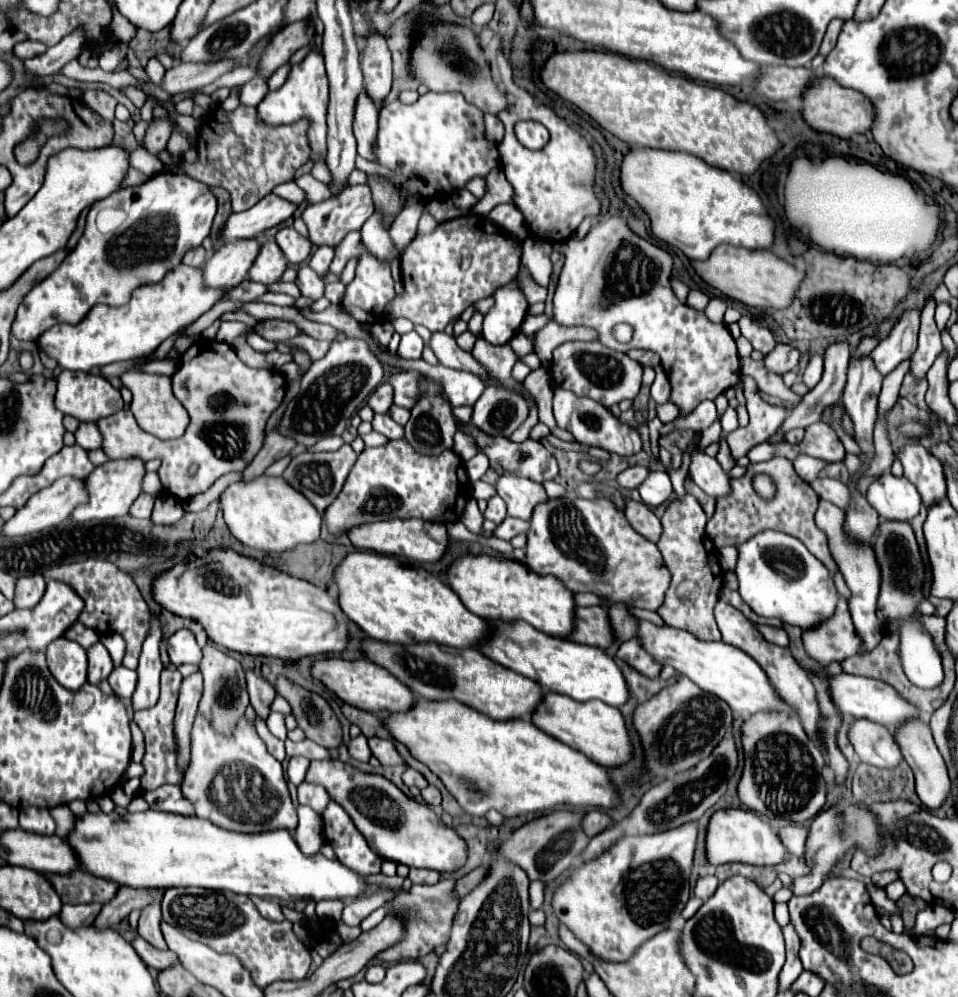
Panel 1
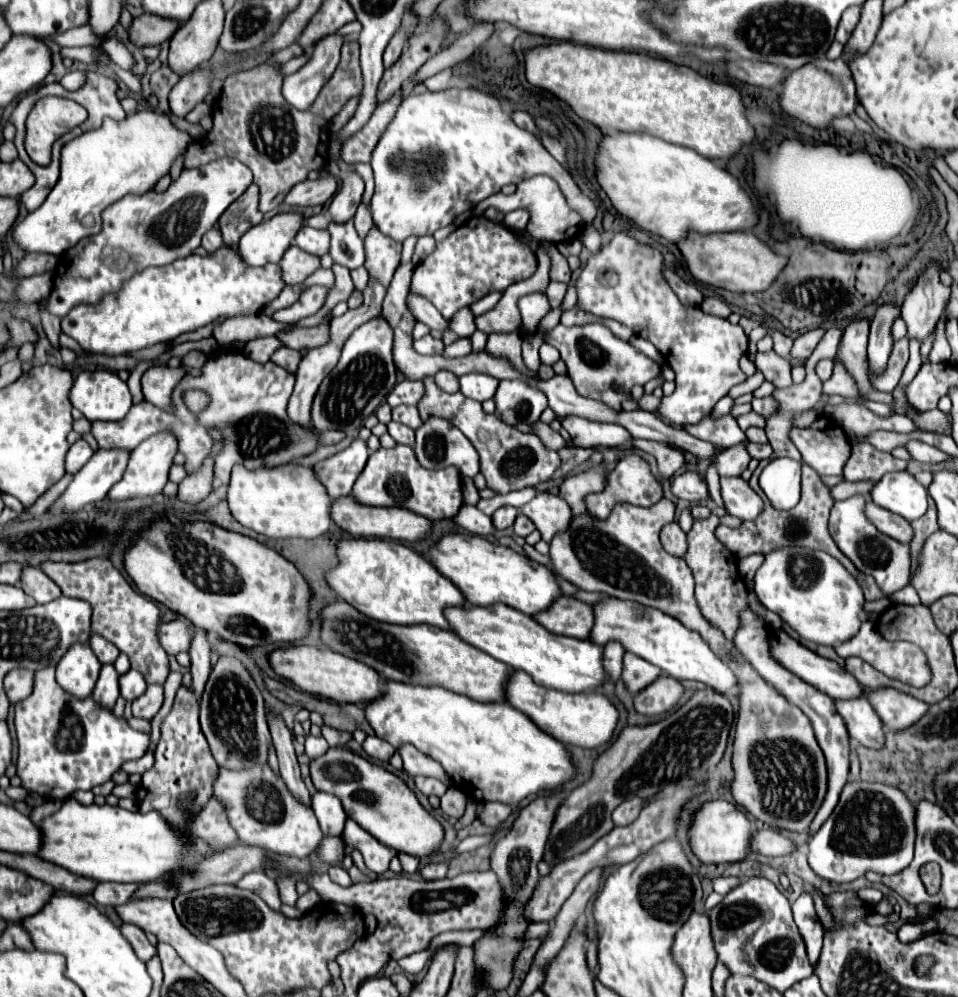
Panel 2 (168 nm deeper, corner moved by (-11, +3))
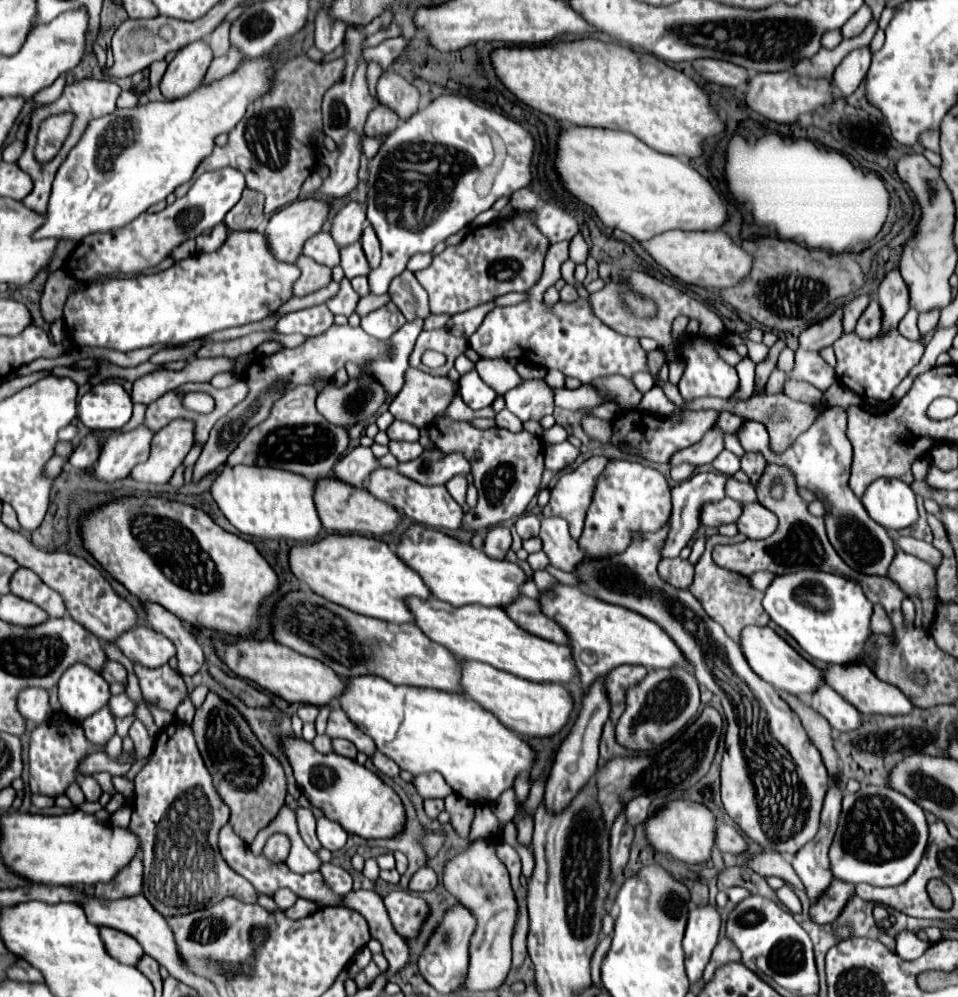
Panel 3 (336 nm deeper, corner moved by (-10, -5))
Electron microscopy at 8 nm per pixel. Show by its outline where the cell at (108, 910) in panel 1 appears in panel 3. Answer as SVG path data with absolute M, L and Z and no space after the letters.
M273 834L265 846L263 846L263 856L273 862L273 864L279 864L279 862L285 862L287 856L289 856L289 838L285 834Z

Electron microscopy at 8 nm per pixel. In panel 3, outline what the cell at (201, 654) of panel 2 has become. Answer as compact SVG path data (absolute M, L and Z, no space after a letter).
M147 602L145 612L147 612L149 626L155 632L165 634L175 644L177 660L179 660L177 670L187 676L197 674L199 668L205 664L205 654L203 654L203 648L199 646L195 634L177 616L173 616L169 610L165 610L159 604Z

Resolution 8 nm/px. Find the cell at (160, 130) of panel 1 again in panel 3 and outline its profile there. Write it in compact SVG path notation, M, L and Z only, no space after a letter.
M231 48L225 56L215 58L215 60L211 62L211 66L209 66L209 70L207 70L207 74L205 74L205 78L203 78L201 84L207 86L207 84L211 84L211 82L215 82L215 80L219 80L219 78L223 78L223 76L235 72L235 68L239 66L241 60L243 60L243 56L241 56L235 48Z

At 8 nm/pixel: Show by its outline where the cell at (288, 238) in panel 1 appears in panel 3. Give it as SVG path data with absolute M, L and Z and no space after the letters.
M319 232L311 236L303 246L303 254L329 268L339 264L339 246L333 242L329 232Z

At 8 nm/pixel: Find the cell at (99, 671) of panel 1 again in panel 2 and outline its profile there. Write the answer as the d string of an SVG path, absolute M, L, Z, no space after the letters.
M112 664L102 666L100 678L96 682L96 688L92 692L92 698L102 706L102 708L114 708L116 700L118 700L118 674L114 670Z

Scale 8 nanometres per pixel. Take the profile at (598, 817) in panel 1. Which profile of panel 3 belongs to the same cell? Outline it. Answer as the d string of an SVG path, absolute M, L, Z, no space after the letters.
M639 796L637 800L631 800L627 806L625 806L625 816L627 816L627 822L631 826L639 826L647 820L649 816L649 804L651 800L647 796Z

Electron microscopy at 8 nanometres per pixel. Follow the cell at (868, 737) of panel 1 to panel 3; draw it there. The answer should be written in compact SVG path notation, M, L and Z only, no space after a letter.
M827 684L811 694L811 708L827 718L831 728L837 732L853 732L861 724L859 710L853 704L847 704L847 700Z

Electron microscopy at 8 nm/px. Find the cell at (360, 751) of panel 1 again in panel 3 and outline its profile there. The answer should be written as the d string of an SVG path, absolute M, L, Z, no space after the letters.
M373 752L371 754L371 762L375 764L375 768L379 770L379 772L383 772L383 774L387 774L387 776L391 776L391 778L395 778L397 774L399 774L399 766L391 760L391 758L387 758L385 754L381 754L381 752Z

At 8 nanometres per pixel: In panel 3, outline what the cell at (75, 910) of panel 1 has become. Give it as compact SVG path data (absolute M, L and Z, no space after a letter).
M135 858L127 868L123 868L111 884L97 884L95 886L95 898L103 900L119 900L137 896L143 890L143 864L139 858Z

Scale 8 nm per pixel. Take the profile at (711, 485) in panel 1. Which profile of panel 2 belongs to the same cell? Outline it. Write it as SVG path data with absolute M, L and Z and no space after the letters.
M724 478L722 484L722 496L726 502L726 512L740 518L740 520L756 520L762 510L764 502L762 498L748 486L742 478Z

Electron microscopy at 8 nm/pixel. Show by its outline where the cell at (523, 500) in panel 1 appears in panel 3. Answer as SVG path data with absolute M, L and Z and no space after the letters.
M543 516L539 538L543 542L543 552L547 554L551 566L573 572L575 566L583 560L583 552L577 540L569 534L569 526L563 518Z

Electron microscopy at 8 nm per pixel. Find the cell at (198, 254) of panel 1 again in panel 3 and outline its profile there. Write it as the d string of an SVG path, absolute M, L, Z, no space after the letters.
M217 224L211 232L201 234L197 238L197 250L199 252L215 252L217 248L221 248L221 244L225 242L225 238L227 238L225 224Z

